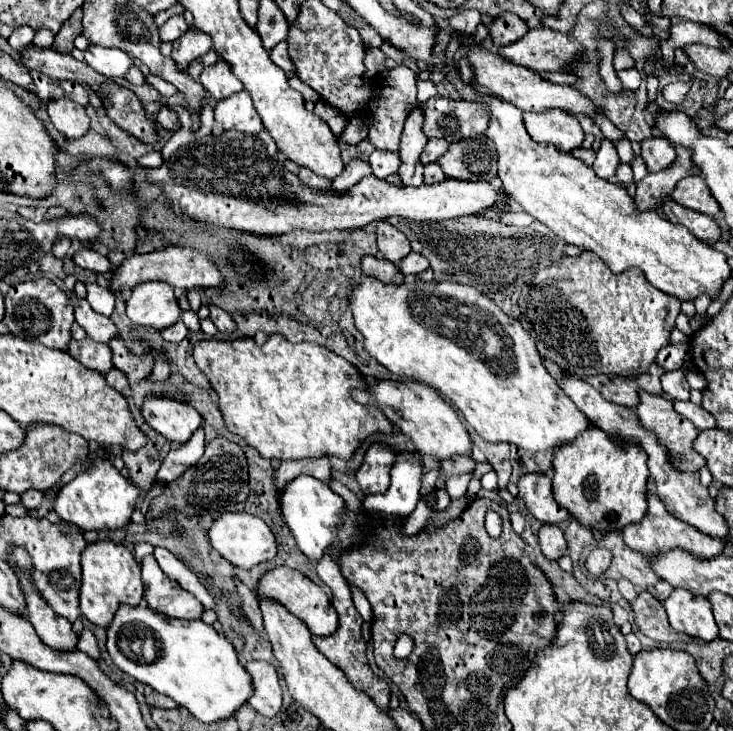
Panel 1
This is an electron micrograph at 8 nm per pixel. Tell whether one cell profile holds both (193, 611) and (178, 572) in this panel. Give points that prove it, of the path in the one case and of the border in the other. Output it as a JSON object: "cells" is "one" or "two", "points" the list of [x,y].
{"cells":"two","points":[[153,554],[165,576],[170,581],[179,584],[183,590],[194,594],[206,609]]}

